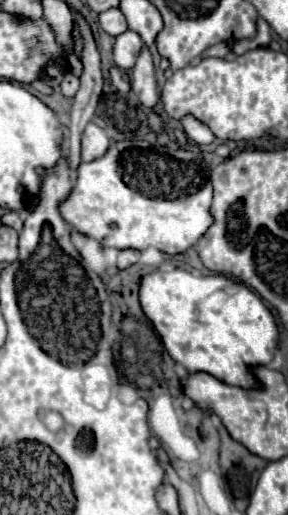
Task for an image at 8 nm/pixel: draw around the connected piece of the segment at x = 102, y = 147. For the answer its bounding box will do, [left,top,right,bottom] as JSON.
[81,122,113,162]

